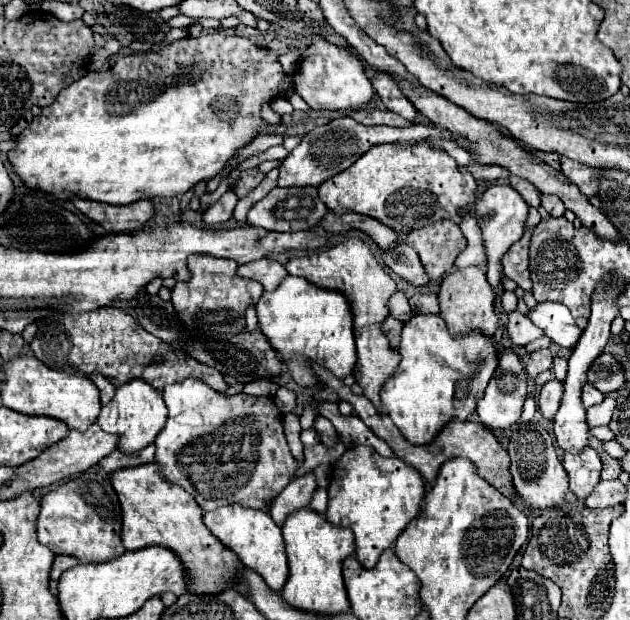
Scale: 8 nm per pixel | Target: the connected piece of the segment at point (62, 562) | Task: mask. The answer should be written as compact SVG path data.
M56 556L54 558L54 564L52 564L52 572L50 572L50 592L52 594L58 594L58 580L60 580L60 574L74 568L78 564L76 558L72 556Z

